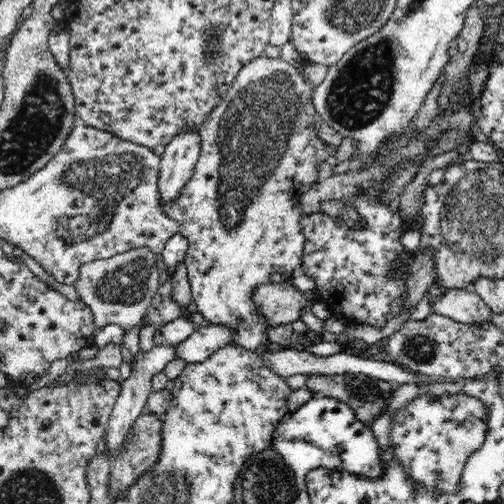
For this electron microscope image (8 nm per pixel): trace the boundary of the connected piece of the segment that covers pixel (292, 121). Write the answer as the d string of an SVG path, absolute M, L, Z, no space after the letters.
M262 54L240 69L230 91L226 96L223 96L222 101L213 109L210 117L198 130L201 141L201 152L192 178L184 186L182 194L174 202L170 202L168 207L164 208L165 215L179 225L178 232L180 232L180 235L188 239L188 250L184 254L183 262L187 266L187 275L191 286L191 298L196 303L197 310L204 315L204 318L208 319L209 323L228 325L234 331L234 342L230 342L230 344L238 345L239 347L244 347L252 351L260 351L267 347L270 343L268 342L268 328L271 328L271 324L266 323L264 316L260 315L260 311L256 309L256 303L252 300L254 290L261 284L270 283L270 276L274 272L289 275L289 273L295 271L302 265L302 252L304 252L306 237L304 236L304 231L302 231L301 219L303 218L303 211L301 210L300 197L304 192L308 192L312 188L312 182L318 180L320 172L316 166L322 164L329 157L334 157L338 150L334 146L327 147L317 136L314 124L316 120L320 120L320 117L314 109L314 104L311 102L315 87L310 86L306 82L305 74L301 67L302 64L299 61L292 66L292 64L284 61L280 56L269 58L265 54Z

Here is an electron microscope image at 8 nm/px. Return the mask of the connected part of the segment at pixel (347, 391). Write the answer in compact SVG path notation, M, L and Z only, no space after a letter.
M365 374L310 375L304 387L312 394L338 399L354 409L363 423L374 422L386 408L395 383Z

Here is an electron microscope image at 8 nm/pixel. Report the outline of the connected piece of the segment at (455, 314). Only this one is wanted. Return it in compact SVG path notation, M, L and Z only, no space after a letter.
M452 288L436 291L431 298L434 313L464 324L485 323L490 320L493 310L471 289Z

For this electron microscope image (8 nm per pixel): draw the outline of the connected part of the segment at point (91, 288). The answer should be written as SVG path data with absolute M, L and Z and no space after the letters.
M141 246L110 258L82 264L80 276L74 286L81 300L91 308L95 328L116 324L128 331L140 324L145 316L154 294L160 288L161 274L163 270L160 254Z

